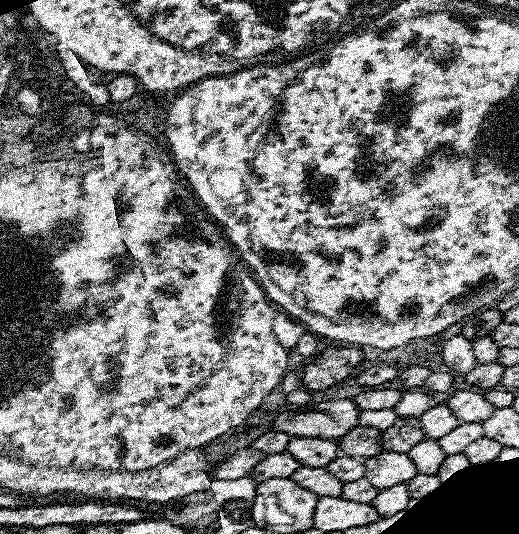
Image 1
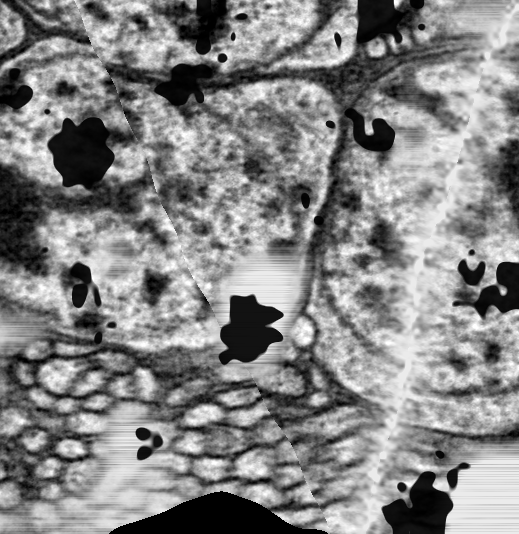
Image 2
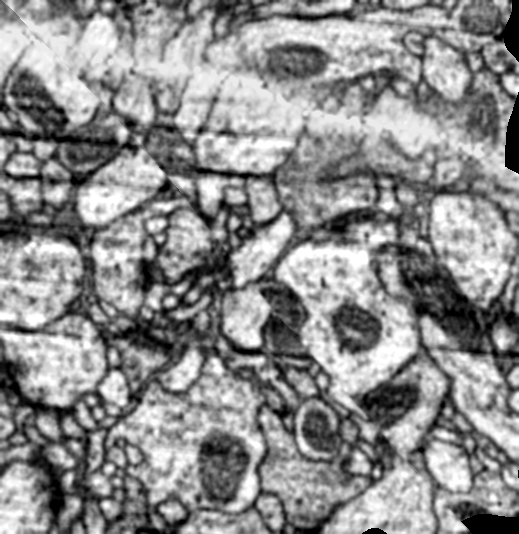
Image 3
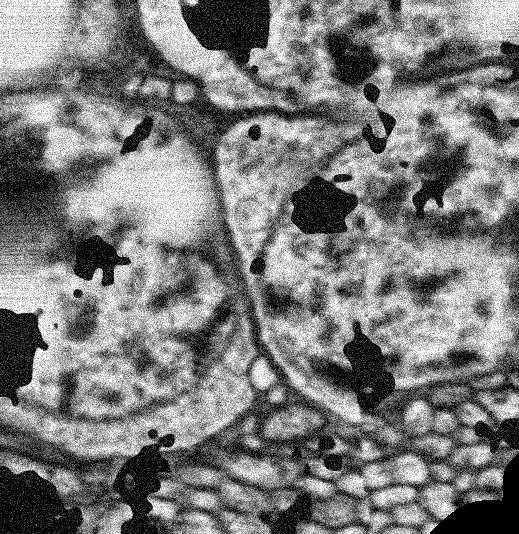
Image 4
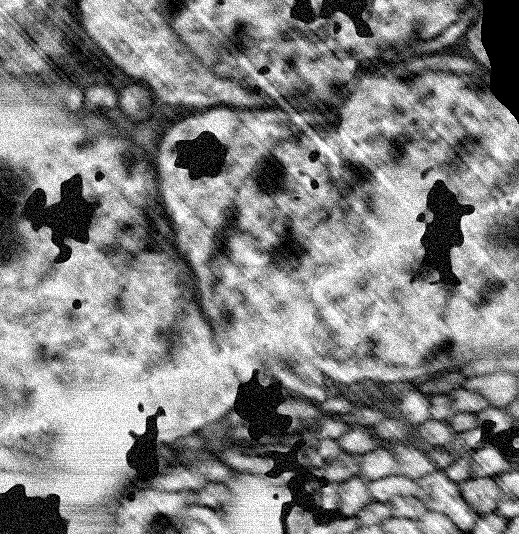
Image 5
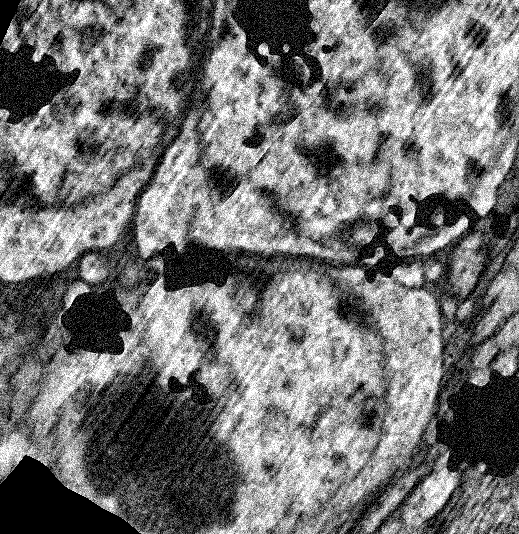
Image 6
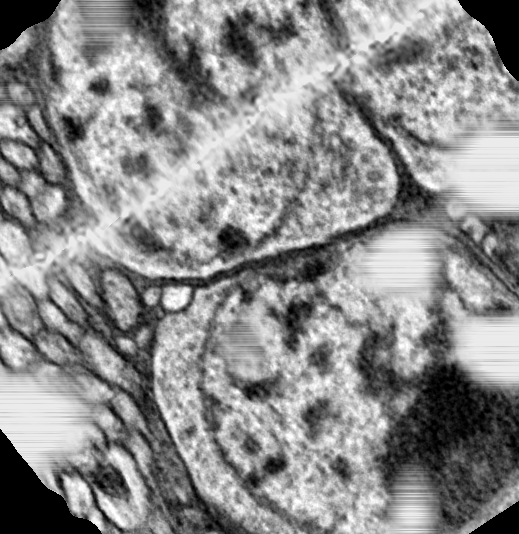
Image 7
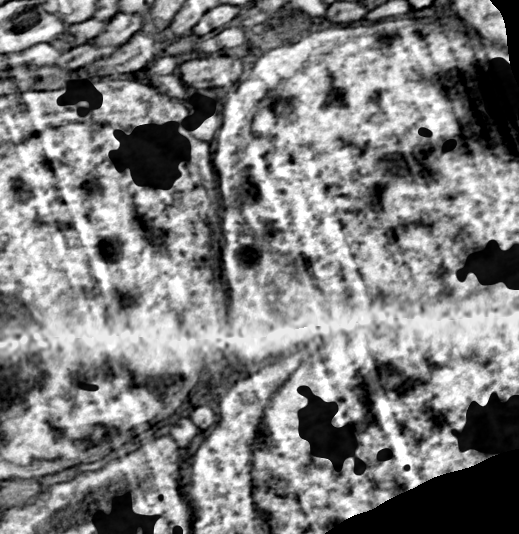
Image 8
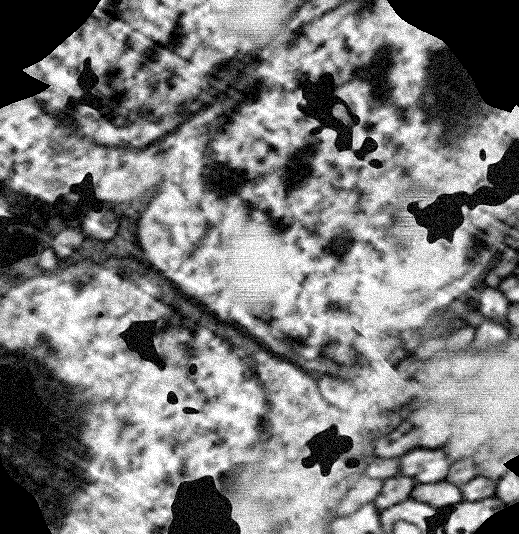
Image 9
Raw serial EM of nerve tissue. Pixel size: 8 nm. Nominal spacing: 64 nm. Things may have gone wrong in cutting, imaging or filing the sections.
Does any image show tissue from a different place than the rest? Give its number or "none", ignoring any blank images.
3

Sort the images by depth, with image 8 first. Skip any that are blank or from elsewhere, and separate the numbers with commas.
8, 2, 7, 4, 1, 6, 5, 9

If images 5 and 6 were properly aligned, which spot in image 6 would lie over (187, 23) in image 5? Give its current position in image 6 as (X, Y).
(50, 187)

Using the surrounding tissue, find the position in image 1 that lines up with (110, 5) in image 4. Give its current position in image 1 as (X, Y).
(36, 70)

